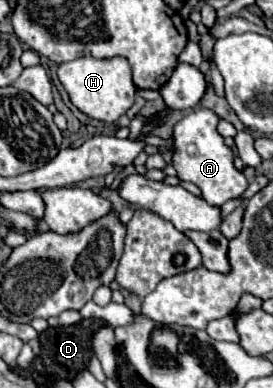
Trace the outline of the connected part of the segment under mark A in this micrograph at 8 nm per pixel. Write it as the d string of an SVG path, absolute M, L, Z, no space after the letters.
M209 108L191 110L185 118L181 118L173 126L171 134L175 146L171 164L177 170L177 176L181 180L193 182L209 204L221 206L231 198L243 196L243 192L247 190L247 178L233 166L233 150L223 142L223 136L217 132L219 120L221 118Z

